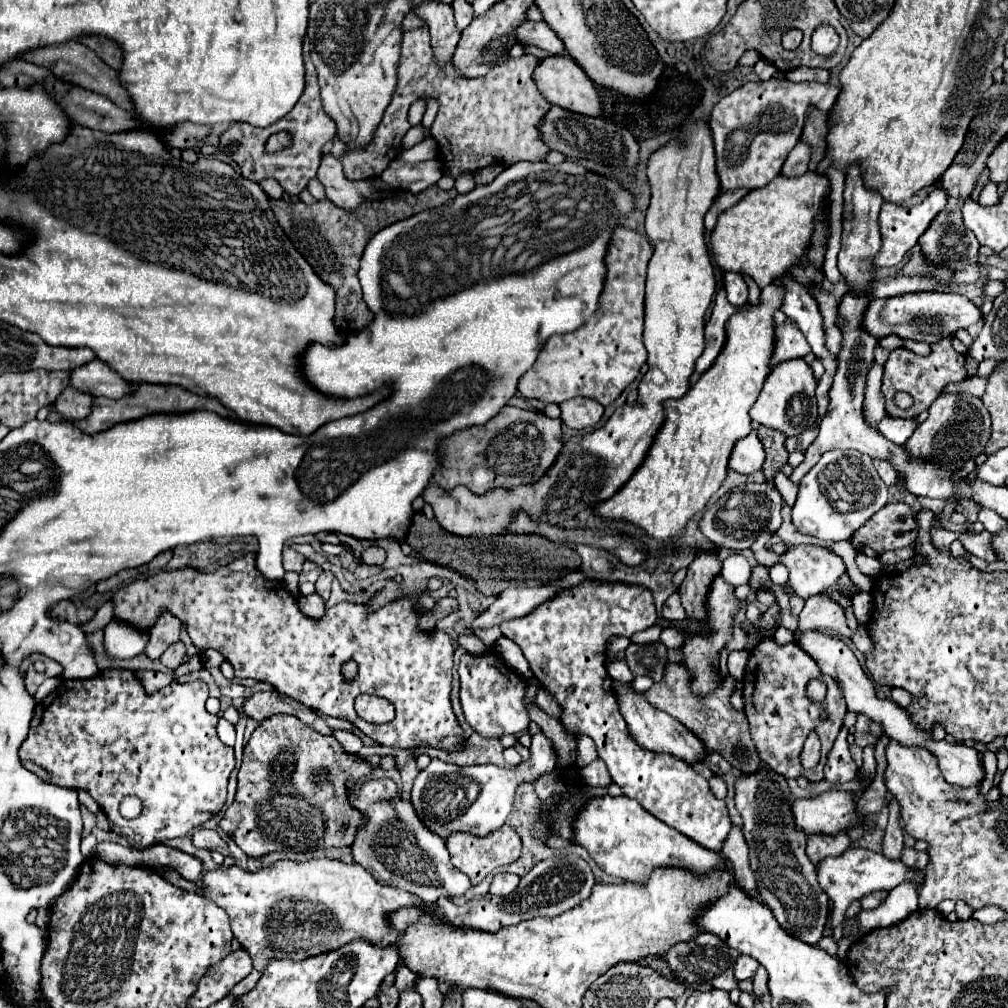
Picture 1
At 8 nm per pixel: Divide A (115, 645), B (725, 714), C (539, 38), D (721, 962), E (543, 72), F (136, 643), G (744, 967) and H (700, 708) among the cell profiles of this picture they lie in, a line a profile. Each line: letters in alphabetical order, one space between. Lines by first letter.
A F
B H
C
D
E
G

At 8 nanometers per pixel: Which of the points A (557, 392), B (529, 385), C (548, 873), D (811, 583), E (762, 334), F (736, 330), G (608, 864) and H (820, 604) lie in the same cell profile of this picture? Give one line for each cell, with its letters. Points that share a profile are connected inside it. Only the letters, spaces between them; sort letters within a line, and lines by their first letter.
A B
C
D
E F
G
H

